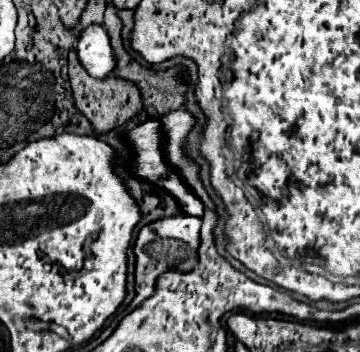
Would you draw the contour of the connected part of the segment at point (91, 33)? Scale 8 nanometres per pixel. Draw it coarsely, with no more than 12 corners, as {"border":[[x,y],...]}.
{"border":[[92,24],[80,32],[76,50],[88,74],[114,76],[108,32]]}

